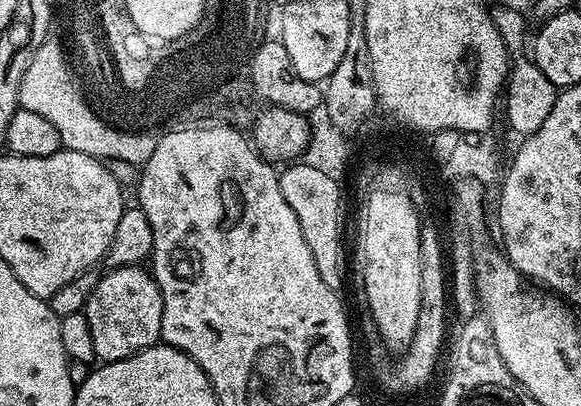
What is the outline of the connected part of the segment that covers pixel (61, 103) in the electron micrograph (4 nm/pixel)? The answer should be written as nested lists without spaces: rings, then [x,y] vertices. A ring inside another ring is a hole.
[[[37,47],[37,55],[33,57],[28,69],[25,70],[25,79],[21,79],[19,108],[33,111],[35,114],[43,116],[48,123],[53,123],[53,127],[57,127],[57,135],[61,135],[63,148],[81,151],[81,155],[95,157],[101,162],[109,159],[128,160],[129,163],[138,167],[142,167],[149,159],[149,155],[153,155],[156,138],[147,131],[131,132],[128,137],[93,137],[93,123],[99,117],[91,110],[91,102],[87,100],[86,96],[78,95],[72,89],[71,81],[68,80],[67,72],[63,67],[62,57],[53,51],[53,47]]]

